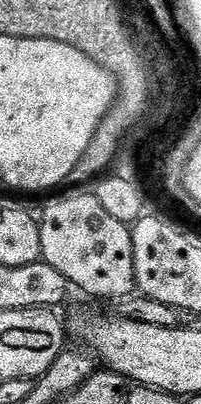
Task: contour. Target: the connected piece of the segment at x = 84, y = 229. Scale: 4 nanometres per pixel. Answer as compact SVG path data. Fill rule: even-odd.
M93 192L78 193L75 197L58 197L40 213L40 247L46 261L74 288L83 289L90 297L121 302L136 289L136 263L132 251L131 226L120 223L100 207Z

